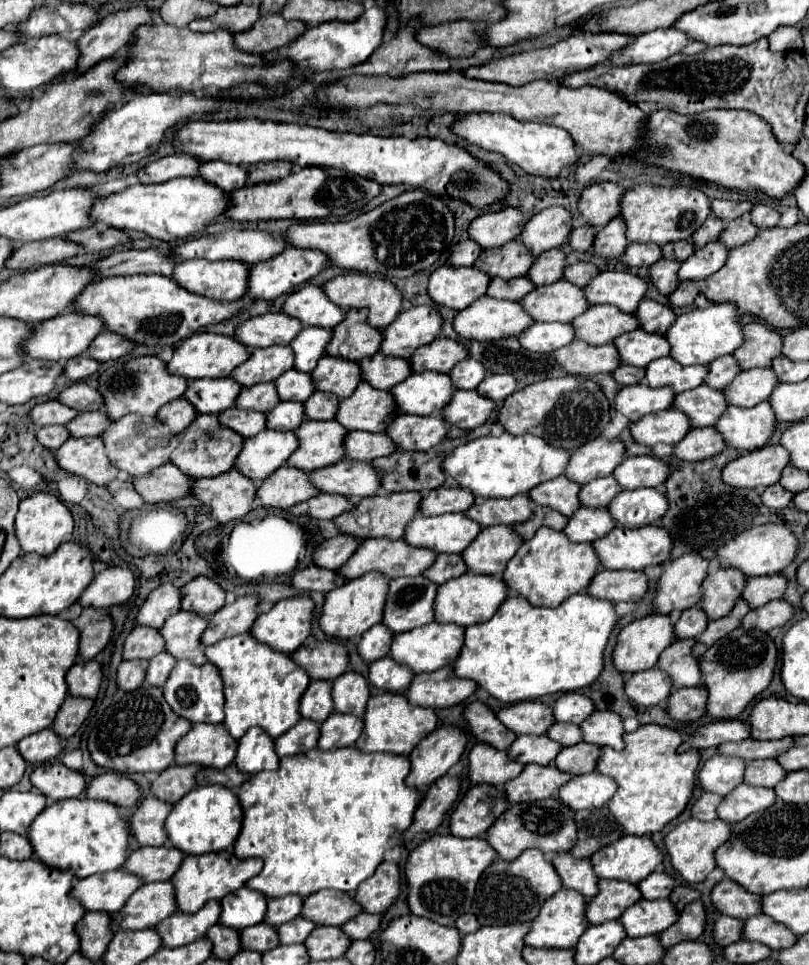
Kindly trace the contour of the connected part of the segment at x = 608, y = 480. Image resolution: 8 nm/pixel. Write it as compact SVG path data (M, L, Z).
M613 475L609 477L601 477L595 479L587 485L583 485L581 489L581 505L585 507L607 507L611 503L611 499L621 493L621 485L617 483L617 479Z

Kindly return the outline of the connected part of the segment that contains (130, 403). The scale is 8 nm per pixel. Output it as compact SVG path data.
M139 357L127 363L109 365L99 377L99 391L105 395L105 411L115 421L127 413L141 413L141 415L155 415L163 405L173 399L183 397L187 391L187 379L171 375L167 371L167 363L159 357Z

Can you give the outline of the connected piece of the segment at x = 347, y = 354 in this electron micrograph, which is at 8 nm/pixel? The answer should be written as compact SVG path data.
M349 309L345 321L335 327L335 339L331 341L329 355L361 361L379 353L381 341L381 329L367 323L367 309Z

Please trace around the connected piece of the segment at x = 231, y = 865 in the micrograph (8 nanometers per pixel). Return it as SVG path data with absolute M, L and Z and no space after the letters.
M217 851L217 853L203 853L203 855L187 855L179 871L173 875L177 907L183 913L199 911L211 899L223 899L227 893L243 887L253 875L263 869L261 859L239 859L233 851Z

